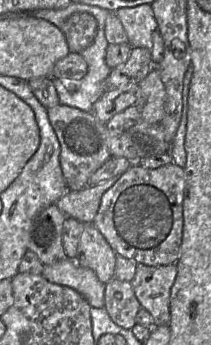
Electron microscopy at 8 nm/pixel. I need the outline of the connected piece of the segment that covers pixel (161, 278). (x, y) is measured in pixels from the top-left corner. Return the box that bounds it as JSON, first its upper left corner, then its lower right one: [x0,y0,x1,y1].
[132,263,176,326]

